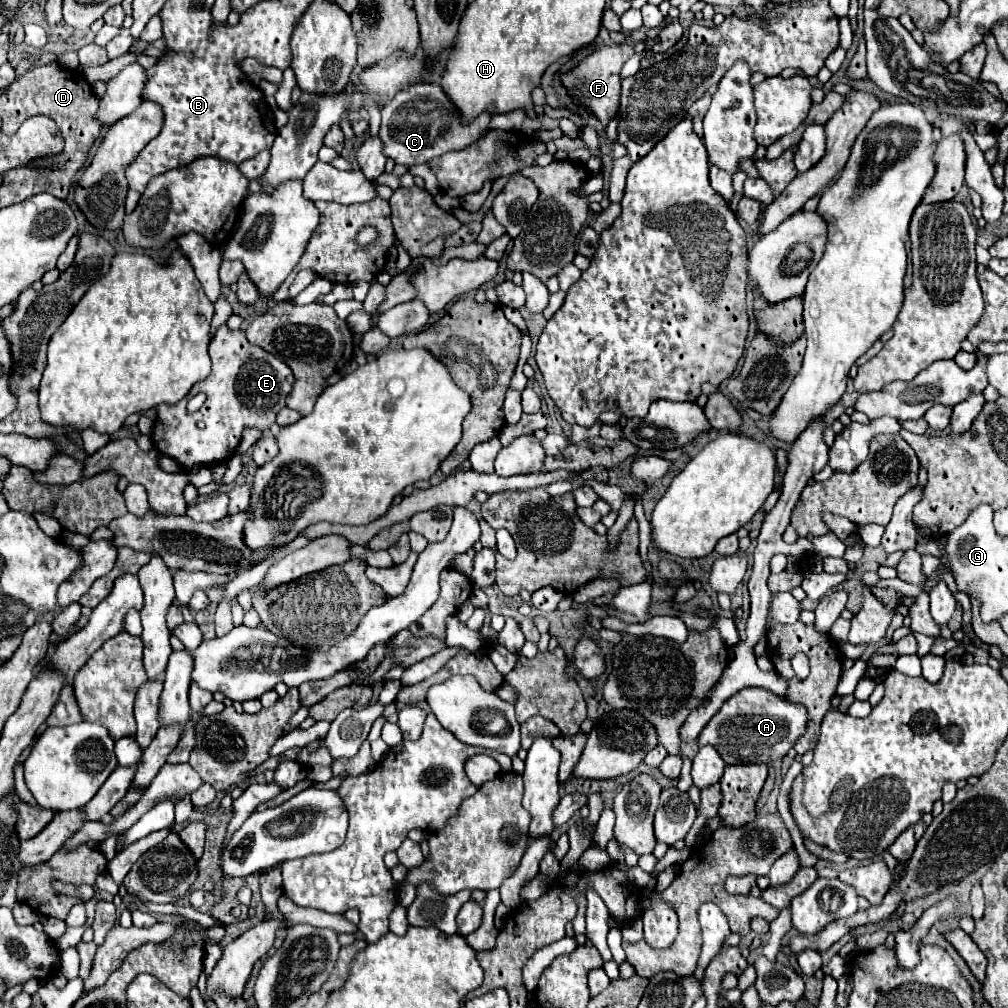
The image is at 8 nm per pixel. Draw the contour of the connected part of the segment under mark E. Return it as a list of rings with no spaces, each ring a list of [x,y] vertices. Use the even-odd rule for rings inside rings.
[[[221,324],[215,330],[209,344],[209,356],[213,370],[205,380],[197,382],[181,402],[157,406],[157,420],[151,436],[153,444],[161,454],[177,460],[185,472],[195,466],[227,462],[235,454],[247,428],[257,428],[261,432],[269,430],[271,424],[275,424],[279,410],[285,408],[285,396],[291,392],[295,380],[285,362],[263,348],[253,346],[245,338],[245,330],[231,330],[227,324]],[[199,392],[207,394],[207,400],[197,414],[189,416],[185,406]]]

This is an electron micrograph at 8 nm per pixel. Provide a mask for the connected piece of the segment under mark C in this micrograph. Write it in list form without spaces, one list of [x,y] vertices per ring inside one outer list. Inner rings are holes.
[[[411,84],[387,102],[381,110],[381,130],[385,156],[391,156],[397,164],[413,166],[441,156],[451,150],[461,150],[473,144],[489,128],[489,112],[479,114],[471,124],[461,124],[461,112],[447,98],[439,84]]]

